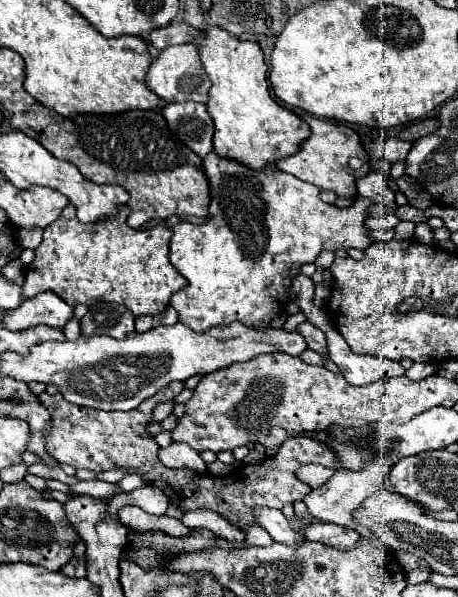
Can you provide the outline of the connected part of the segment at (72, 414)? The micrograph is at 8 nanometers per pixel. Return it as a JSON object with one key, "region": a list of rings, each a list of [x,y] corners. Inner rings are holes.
{"region":[[[169,384],[163,388],[163,392],[157,392],[151,400],[145,400],[139,408],[131,412],[103,412],[93,408],[79,408],[75,404],[67,404],[63,396],[53,394],[49,396],[43,392],[39,396],[39,402],[49,410],[51,414],[51,426],[45,432],[45,448],[51,452],[51,456],[59,462],[71,464],[75,468],[87,468],[93,472],[105,472],[111,468],[127,468],[129,472],[139,474],[149,486],[161,488],[163,494],[169,498],[169,506],[165,516],[181,518],[189,510],[205,508],[217,512],[221,518],[229,520],[233,526],[245,530],[253,524],[257,524],[257,518],[253,510],[257,506],[267,508],[283,508],[285,504],[291,504],[295,500],[303,500],[309,494],[309,486],[301,482],[293,470],[301,468],[301,462],[297,458],[303,458],[303,464],[309,462],[305,458],[311,458],[311,464],[321,464],[327,468],[337,470],[339,458],[331,448],[325,444],[307,438],[307,436],[295,436],[287,438],[279,450],[279,454],[267,458],[263,464],[247,466],[245,472],[237,470],[231,476],[225,478],[213,478],[211,474],[197,474],[191,470],[169,470],[163,464],[159,464],[157,458],[157,442],[145,434],[145,426],[151,418],[151,412],[157,404],[173,400],[183,390],[183,384]]]}

